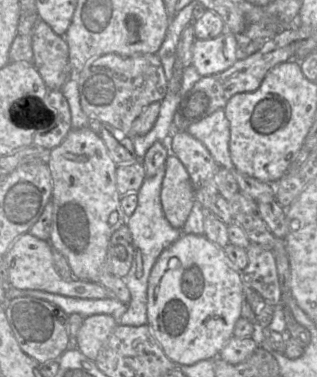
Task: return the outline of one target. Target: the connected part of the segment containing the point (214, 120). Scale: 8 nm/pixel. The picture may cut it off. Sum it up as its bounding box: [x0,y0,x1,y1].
[186,109,236,170]

